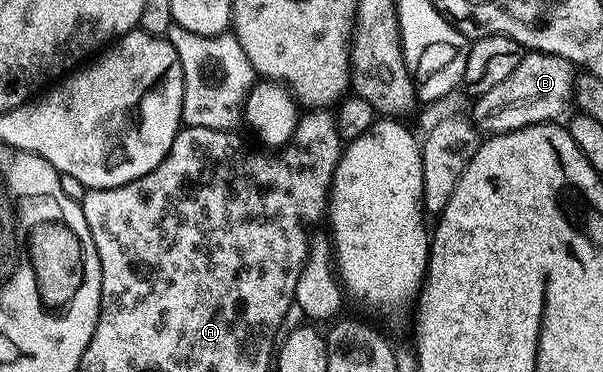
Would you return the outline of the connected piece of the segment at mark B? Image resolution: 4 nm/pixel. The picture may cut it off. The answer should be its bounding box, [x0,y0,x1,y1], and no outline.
[469,51,573,137]

